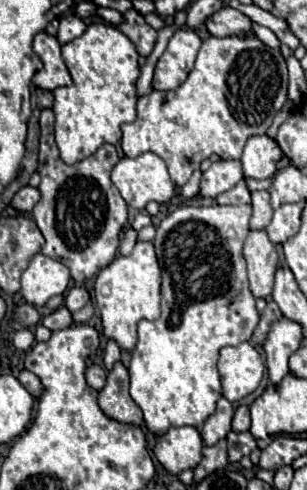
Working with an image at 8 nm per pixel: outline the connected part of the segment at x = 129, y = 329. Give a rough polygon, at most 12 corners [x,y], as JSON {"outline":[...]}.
{"outline":[[137,242],[95,278],[103,332],[133,350],[159,318],[161,270]]}

